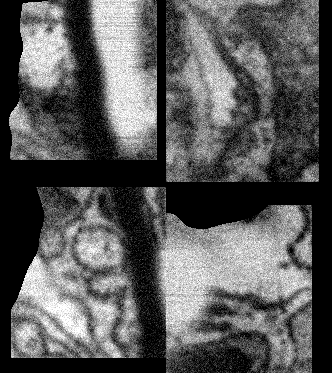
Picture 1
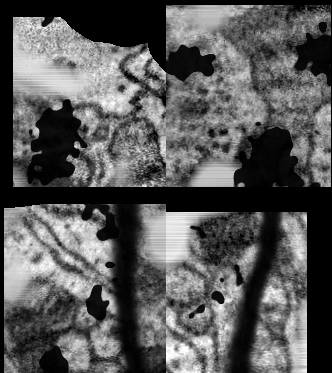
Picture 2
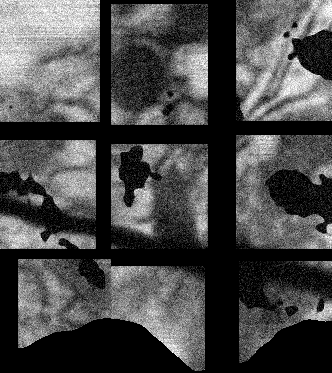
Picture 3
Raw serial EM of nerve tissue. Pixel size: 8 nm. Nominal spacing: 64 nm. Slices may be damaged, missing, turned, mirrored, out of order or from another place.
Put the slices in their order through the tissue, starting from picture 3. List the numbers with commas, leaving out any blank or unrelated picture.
3, 2, 1

